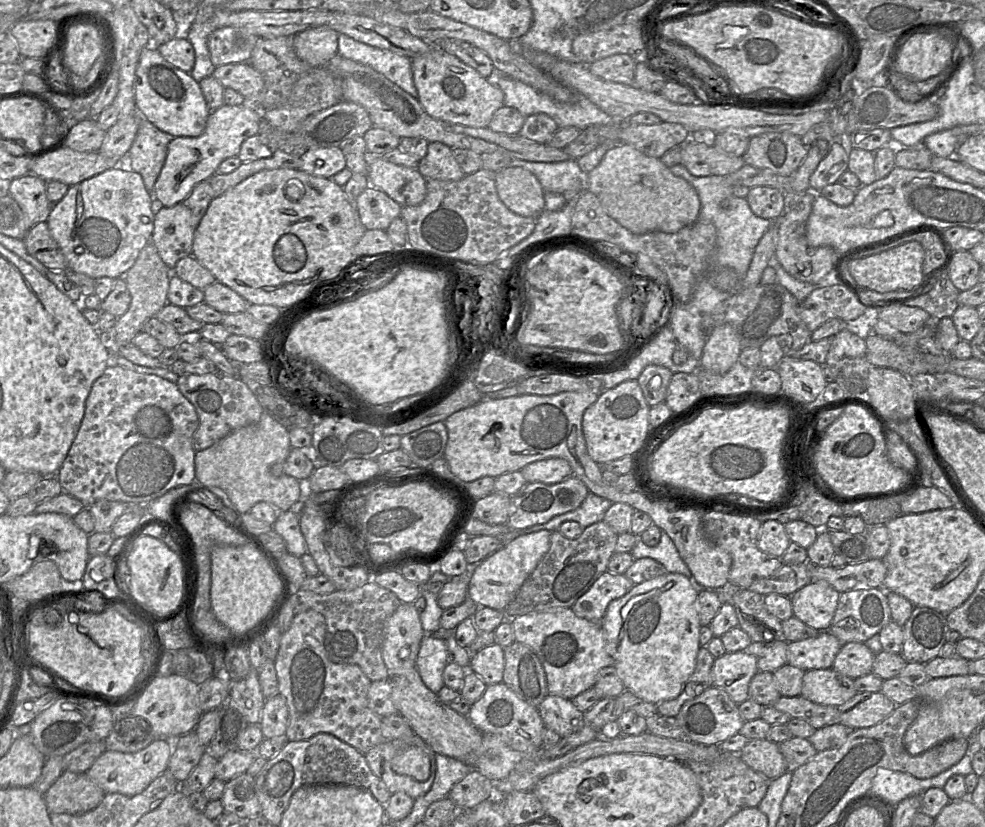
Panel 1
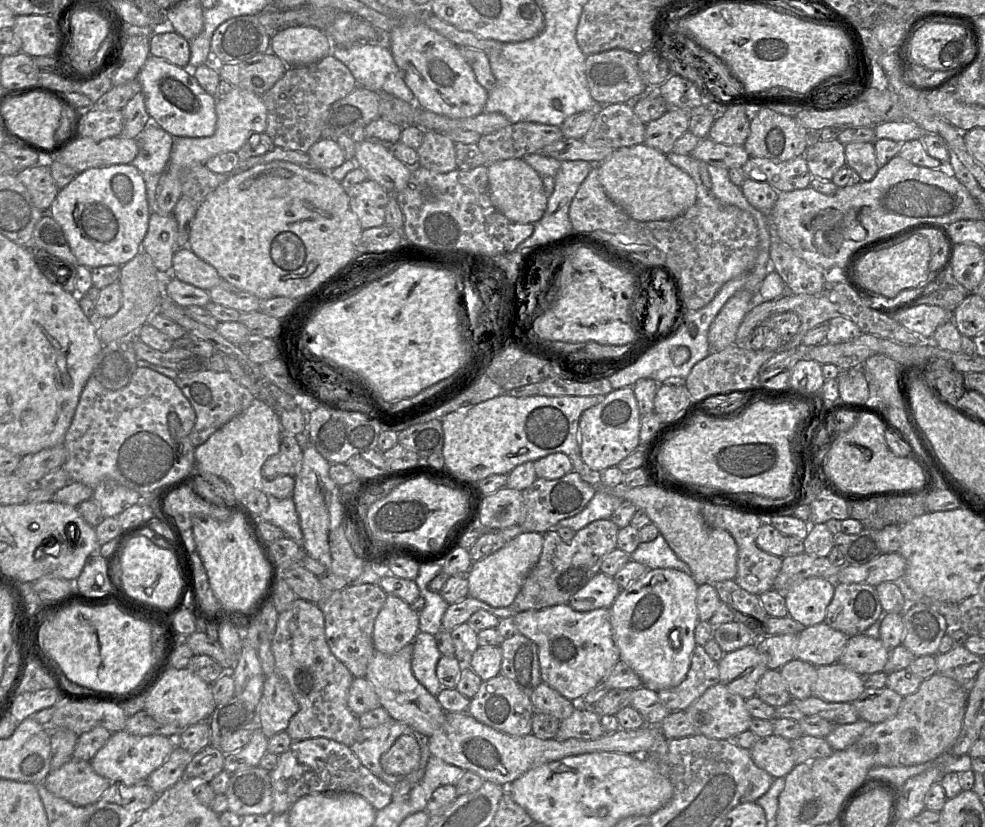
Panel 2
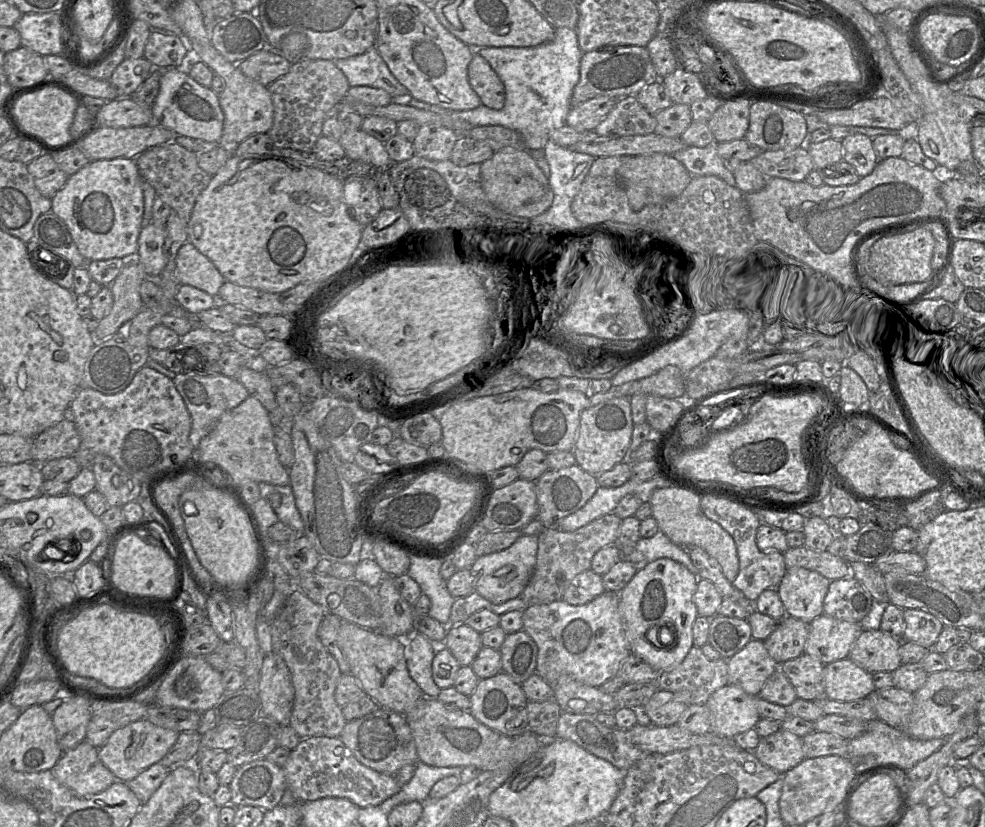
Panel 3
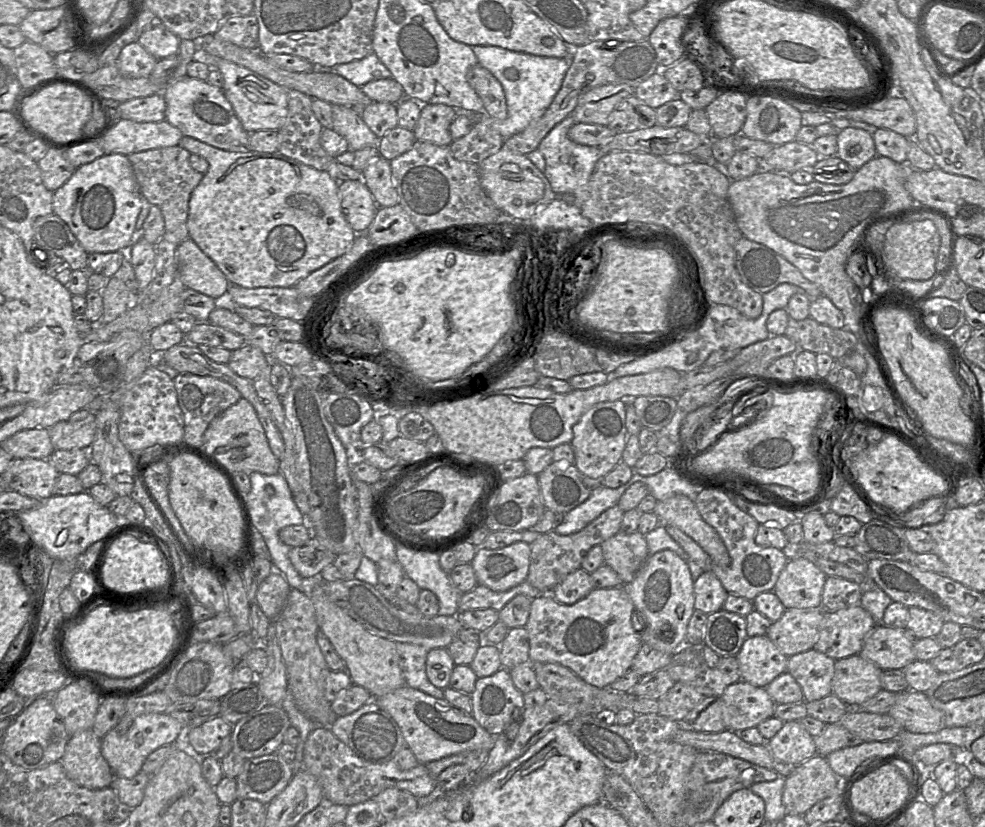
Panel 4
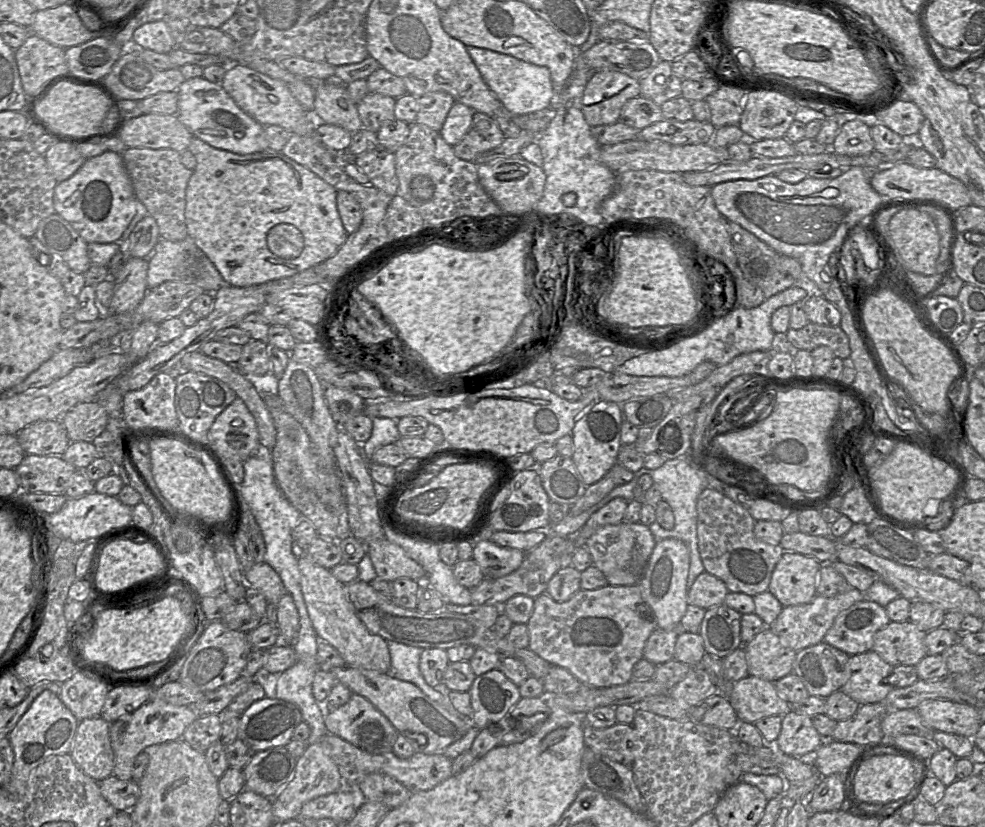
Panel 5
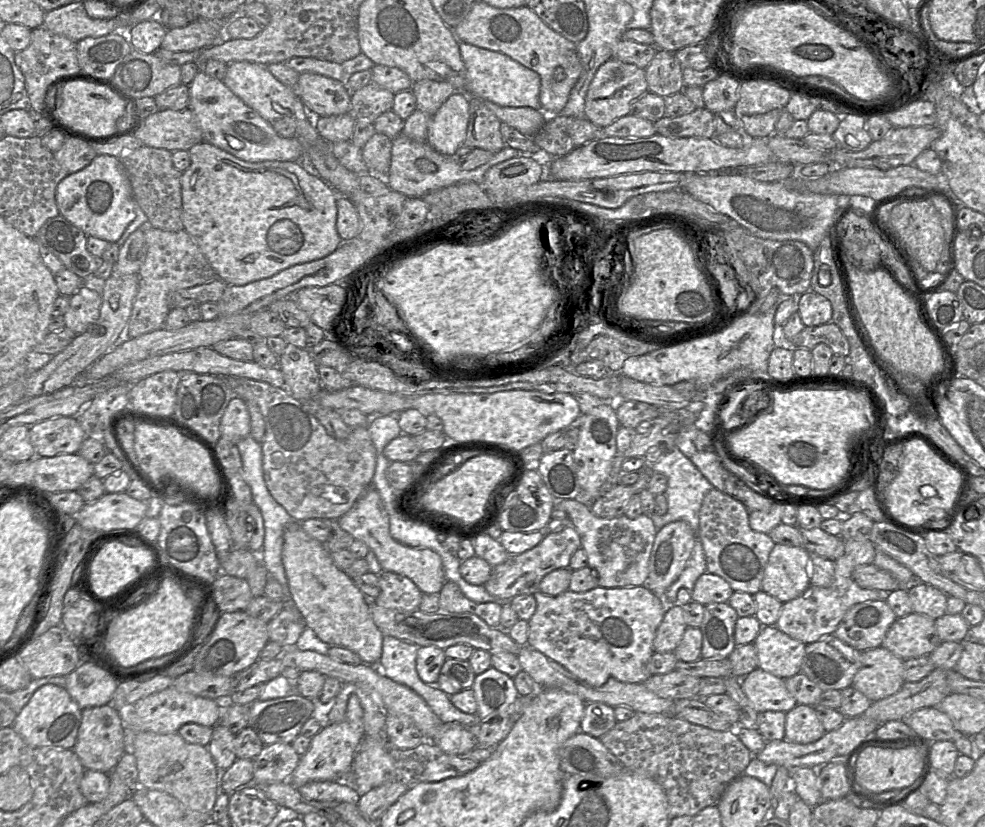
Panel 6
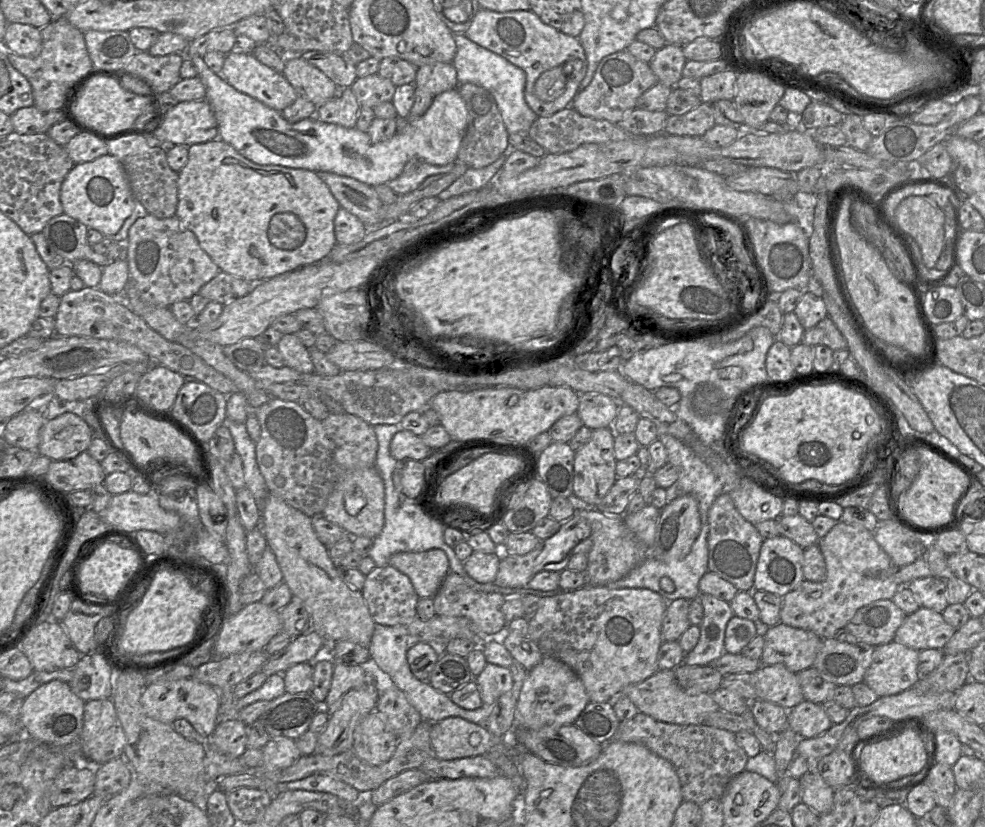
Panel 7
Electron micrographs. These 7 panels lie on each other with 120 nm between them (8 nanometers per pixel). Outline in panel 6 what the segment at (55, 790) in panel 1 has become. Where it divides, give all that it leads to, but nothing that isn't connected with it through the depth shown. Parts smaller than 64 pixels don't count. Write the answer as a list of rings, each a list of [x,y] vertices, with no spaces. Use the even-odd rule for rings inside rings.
[[[112,703],[83,709],[73,751],[85,770],[111,772],[125,753],[125,724],[121,711]]]

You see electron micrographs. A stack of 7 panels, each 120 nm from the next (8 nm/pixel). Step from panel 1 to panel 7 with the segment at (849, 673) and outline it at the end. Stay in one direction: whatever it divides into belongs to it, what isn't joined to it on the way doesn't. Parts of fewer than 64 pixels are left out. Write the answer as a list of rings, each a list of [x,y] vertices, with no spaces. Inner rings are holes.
[[[920,607],[914,613],[906,615],[895,633],[894,641],[918,651],[943,650],[955,632],[944,620],[942,613]]]

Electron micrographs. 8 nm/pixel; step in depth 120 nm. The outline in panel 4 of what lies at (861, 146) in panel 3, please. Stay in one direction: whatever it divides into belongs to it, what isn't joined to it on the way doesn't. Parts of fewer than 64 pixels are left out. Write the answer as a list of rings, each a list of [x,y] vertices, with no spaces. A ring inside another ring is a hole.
[[[841,128],[837,140],[836,156],[854,170],[859,169],[877,155],[873,135],[864,129]]]

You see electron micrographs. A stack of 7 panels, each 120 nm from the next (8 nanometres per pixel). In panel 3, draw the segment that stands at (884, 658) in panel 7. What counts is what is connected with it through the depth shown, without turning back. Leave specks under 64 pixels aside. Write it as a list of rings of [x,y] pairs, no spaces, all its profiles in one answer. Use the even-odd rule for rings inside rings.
[[[850,658],[826,664],[823,680],[824,696],[832,700],[860,700],[875,690],[872,674]]]

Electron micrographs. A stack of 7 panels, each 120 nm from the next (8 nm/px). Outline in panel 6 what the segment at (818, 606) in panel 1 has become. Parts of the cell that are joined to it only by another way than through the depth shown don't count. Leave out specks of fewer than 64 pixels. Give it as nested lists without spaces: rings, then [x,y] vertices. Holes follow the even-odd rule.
[[[775,544],[764,569],[762,591],[782,603],[799,597],[811,585],[811,557],[804,547]]]

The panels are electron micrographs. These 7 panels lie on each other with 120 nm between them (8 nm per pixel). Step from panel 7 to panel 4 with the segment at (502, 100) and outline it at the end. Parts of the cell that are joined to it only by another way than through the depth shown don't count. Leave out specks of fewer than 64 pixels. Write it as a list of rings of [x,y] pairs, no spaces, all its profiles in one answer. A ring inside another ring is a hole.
[[[471,46],[478,64],[486,68],[501,83],[508,115],[504,120],[488,116],[485,112],[470,114],[473,124],[483,122],[502,135],[504,139],[523,131],[531,121],[542,116],[561,88],[570,67],[570,57],[541,57],[515,52],[498,46]]]

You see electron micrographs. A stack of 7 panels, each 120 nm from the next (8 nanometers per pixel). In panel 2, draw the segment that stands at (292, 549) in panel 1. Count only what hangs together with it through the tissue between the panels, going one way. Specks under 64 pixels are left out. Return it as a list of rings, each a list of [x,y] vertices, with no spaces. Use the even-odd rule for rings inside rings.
[[[272,495],[267,496],[268,509],[259,516],[259,519],[279,526],[284,531],[285,536],[303,547],[304,536],[293,498],[279,499]]]

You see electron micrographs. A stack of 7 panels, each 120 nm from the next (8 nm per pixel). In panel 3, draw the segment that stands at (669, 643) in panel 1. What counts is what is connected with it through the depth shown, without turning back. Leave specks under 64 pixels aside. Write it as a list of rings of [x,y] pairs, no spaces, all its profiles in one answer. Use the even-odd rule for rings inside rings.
[[[660,558],[638,566],[638,571],[619,593],[619,610],[625,633],[634,654],[657,672],[670,671],[683,662],[693,644],[693,624],[698,616],[694,594],[698,576],[684,565],[669,558]],[[673,625],[675,642],[671,647],[655,645],[647,639],[651,628]]]

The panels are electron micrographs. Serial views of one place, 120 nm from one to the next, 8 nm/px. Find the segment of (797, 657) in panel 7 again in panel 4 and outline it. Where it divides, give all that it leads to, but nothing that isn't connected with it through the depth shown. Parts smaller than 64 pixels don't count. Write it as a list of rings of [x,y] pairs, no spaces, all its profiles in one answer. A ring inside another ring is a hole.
[[[767,635],[747,637],[736,658],[740,679],[756,687],[765,688],[780,674],[787,672],[788,657],[779,650]]]

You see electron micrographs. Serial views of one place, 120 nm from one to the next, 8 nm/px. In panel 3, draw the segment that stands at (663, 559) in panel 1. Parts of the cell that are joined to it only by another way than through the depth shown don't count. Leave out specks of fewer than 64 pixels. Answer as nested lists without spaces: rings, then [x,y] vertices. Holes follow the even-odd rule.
[[[662,531],[651,538],[641,538],[635,549],[643,556],[643,563],[653,562],[660,558],[669,558],[684,565],[691,573],[696,574],[685,548],[673,543]]]

